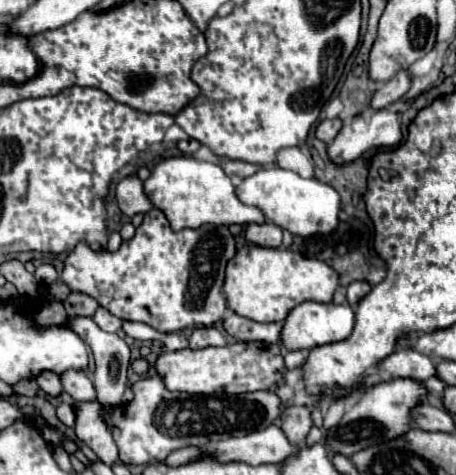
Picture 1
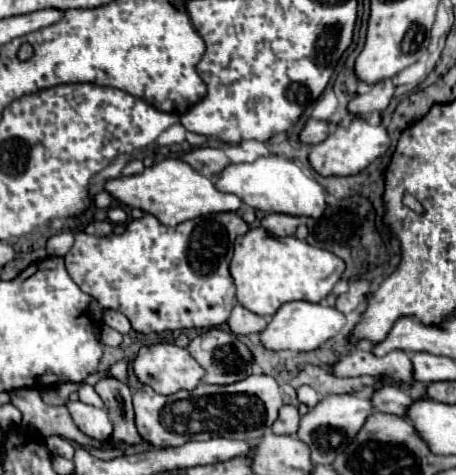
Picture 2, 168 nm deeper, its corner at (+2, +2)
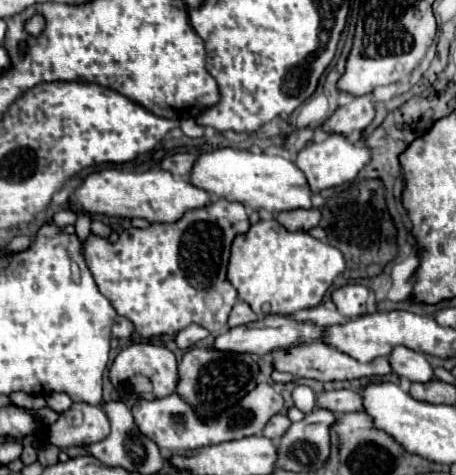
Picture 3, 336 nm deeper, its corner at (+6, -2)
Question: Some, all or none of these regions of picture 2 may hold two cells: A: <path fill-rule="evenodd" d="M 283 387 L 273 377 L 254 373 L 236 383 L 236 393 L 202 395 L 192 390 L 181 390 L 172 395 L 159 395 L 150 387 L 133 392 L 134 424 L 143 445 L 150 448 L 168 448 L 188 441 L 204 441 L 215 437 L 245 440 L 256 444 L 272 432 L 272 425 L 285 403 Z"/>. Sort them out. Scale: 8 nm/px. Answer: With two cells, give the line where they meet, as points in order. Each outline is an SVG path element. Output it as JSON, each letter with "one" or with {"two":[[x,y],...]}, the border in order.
{"A":"one"}

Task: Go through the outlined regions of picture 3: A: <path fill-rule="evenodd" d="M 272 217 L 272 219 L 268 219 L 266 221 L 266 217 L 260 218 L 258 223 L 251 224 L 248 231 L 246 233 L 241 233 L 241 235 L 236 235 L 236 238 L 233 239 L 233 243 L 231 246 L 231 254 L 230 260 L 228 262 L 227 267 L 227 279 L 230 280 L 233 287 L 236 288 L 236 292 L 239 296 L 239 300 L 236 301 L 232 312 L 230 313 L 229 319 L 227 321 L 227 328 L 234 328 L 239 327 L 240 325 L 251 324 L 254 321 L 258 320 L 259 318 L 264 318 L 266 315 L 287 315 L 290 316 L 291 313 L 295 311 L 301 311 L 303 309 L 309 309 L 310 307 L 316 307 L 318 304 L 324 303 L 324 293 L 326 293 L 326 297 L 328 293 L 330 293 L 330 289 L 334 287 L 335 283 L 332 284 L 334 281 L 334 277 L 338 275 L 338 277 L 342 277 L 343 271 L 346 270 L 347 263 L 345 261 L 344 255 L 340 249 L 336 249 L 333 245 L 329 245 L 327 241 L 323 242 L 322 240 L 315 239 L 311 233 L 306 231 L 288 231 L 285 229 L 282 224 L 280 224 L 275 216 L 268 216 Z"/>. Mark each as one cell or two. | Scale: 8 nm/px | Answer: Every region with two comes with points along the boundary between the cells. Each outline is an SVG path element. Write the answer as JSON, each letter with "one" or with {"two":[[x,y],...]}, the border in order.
{"A":{"two":[[239,300],[243,300],[258,318]]}}

